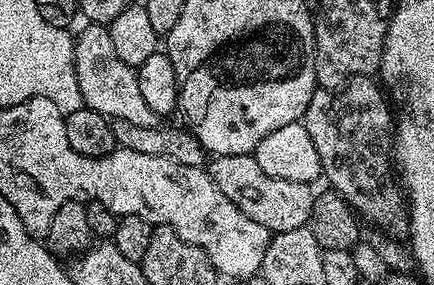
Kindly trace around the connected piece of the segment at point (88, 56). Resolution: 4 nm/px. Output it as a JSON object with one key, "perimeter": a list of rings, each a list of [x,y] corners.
{"perimeter":[[[87,25],[75,40],[75,76],[81,89],[84,104],[97,113],[114,121],[129,121],[132,125],[156,126],[157,116],[141,98],[141,89],[137,85],[136,68],[125,65],[113,49],[113,37],[103,25]]]}

